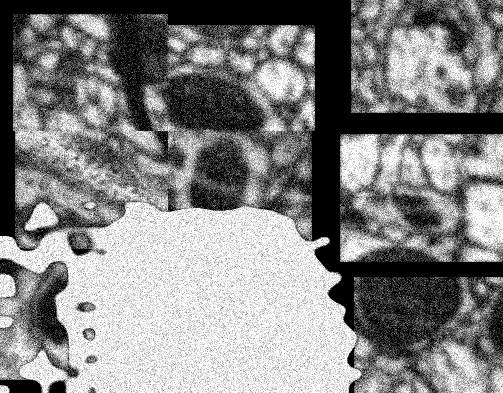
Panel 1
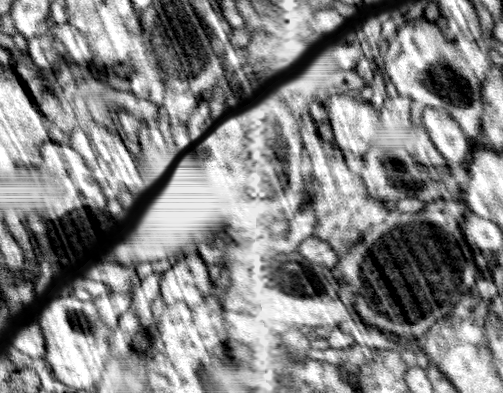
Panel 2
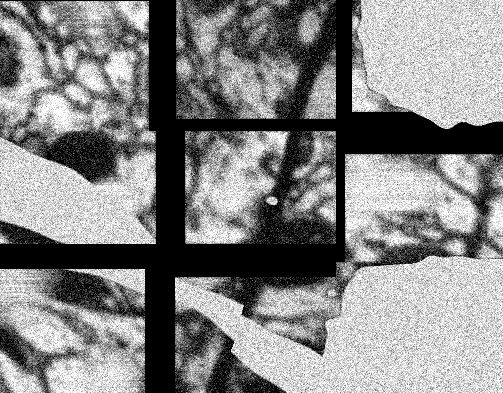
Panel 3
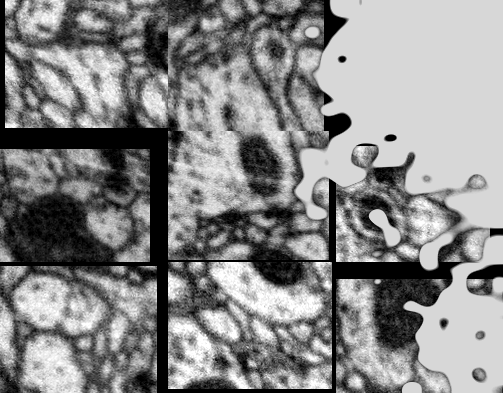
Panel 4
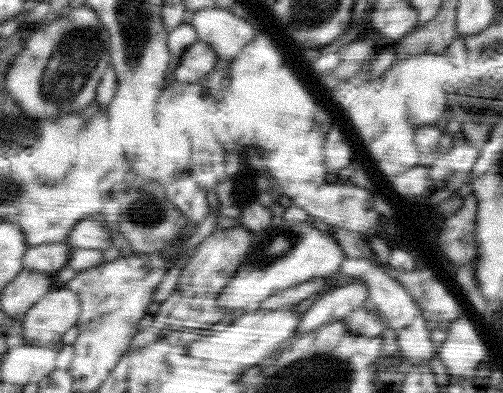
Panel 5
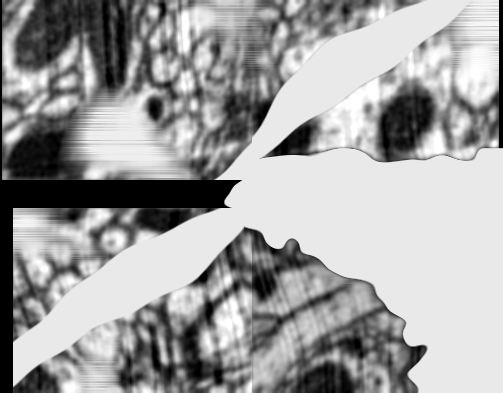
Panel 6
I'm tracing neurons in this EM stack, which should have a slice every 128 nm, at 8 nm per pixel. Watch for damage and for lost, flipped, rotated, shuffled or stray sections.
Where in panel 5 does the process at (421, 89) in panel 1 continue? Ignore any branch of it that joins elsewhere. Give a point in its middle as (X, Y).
(64, 64)

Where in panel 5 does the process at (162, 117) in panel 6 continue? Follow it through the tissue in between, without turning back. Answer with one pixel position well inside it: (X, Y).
(178, 110)

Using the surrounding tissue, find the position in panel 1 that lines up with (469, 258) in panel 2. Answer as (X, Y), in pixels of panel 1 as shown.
(466, 291)

